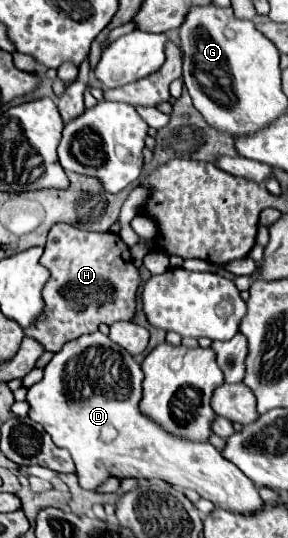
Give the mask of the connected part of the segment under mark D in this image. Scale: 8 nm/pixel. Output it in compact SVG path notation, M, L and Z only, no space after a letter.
M101 331L65 343L43 373L43 379L27 389L29 417L51 435L57 447L71 453L79 487L97 489L109 477L161 479L179 489L193 489L233 513L259 513L265 507L253 481L223 459L211 443L171 437L139 411L141 365Z

